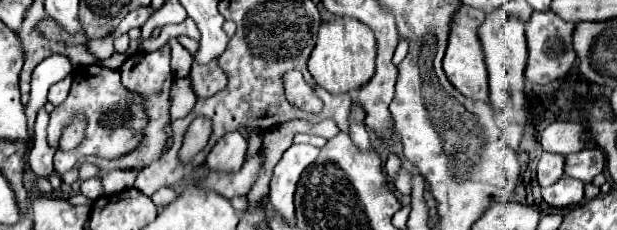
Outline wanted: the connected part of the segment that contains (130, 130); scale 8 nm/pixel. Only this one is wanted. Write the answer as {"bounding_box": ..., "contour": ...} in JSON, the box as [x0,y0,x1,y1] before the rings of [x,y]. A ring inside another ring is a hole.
{"bounding_box":[47,64,147,174],"contour":[[[97,64],[75,68],[73,86],[69,90],[69,96],[49,114],[49,126],[47,126],[47,140],[49,146],[55,148],[55,172],[63,174],[75,164],[79,164],[85,156],[99,156],[99,158],[115,158],[123,152],[133,150],[139,144],[139,138],[143,136],[143,128],[147,124],[147,116],[143,110],[143,100],[129,94],[123,84],[117,70],[109,70]],[[83,114],[87,120],[85,126],[85,138],[79,146],[73,150],[61,150],[59,140],[67,124],[73,116]]]}

